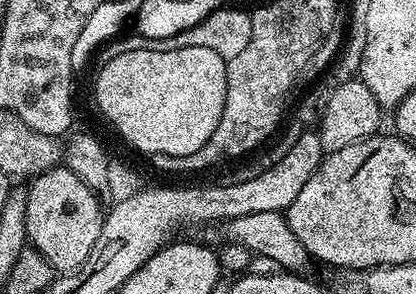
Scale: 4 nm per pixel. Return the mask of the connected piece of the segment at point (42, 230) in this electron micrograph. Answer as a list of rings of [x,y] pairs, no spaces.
[[[64,165],[53,167],[42,175],[35,175],[25,188],[27,199],[27,237],[29,246],[39,251],[58,273],[74,273],[84,265],[84,261],[92,253],[96,245],[96,237],[100,237],[104,207],[93,189],[76,173],[72,173]]]

